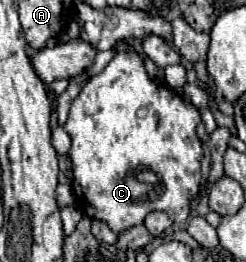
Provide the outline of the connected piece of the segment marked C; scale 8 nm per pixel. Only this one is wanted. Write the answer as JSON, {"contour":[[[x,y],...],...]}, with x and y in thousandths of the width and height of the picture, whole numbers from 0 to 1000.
{"contour":[[[476,202],[435,240],[435,256],[411,279],[378,286],[346,317],[329,355],[297,378],[289,416],[280,416],[280,447],[272,447],[264,477],[256,477],[264,500],[297,531],[297,553],[280,569],[280,599],[289,599],[289,622],[297,622],[297,683],[313,698],[313,714],[321,714],[321,721],[305,721],[321,798],[370,836],[427,844],[467,889],[500,889],[500,882],[516,882],[516,874],[533,874],[549,859],[573,859],[614,805],[671,805],[711,851],[752,851],[768,836],[768,813],[776,813],[776,790],[768,790],[776,760],[801,744],[809,691],[817,691],[809,622],[817,622],[817,599],[825,599],[825,561],[817,561],[817,538],[801,523],[801,477],[809,469],[817,469],[817,439],[809,439],[809,424],[785,401],[752,401],[728,363],[695,355],[679,332],[646,332],[622,302],[606,302],[606,286],[589,271],[589,248],[581,248],[581,225],[557,202]]]}

